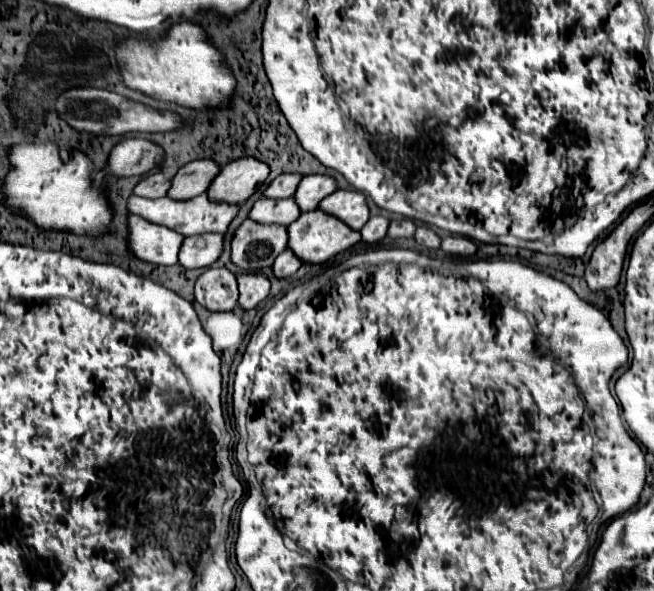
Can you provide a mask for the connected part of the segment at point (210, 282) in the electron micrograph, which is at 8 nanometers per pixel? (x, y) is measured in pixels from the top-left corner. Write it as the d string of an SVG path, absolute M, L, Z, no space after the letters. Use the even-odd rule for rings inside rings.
M227 268L207 270L195 282L195 300L211 312L227 312L237 306L237 278Z

